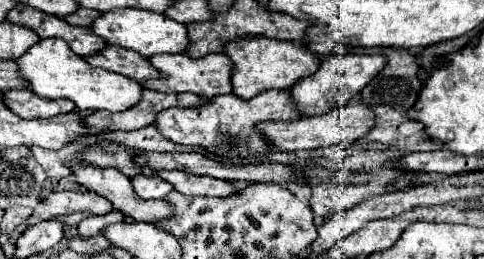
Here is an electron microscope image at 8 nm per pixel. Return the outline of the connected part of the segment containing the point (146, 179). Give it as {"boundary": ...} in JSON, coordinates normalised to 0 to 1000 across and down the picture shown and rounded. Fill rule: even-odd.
{"boundary":[[[279,672],[271,680],[271,710],[283,741],[283,757],[312,772],[312,764],[341,764],[341,749],[349,749],[357,734],[357,718],[349,703],[341,703],[329,672]]]}

